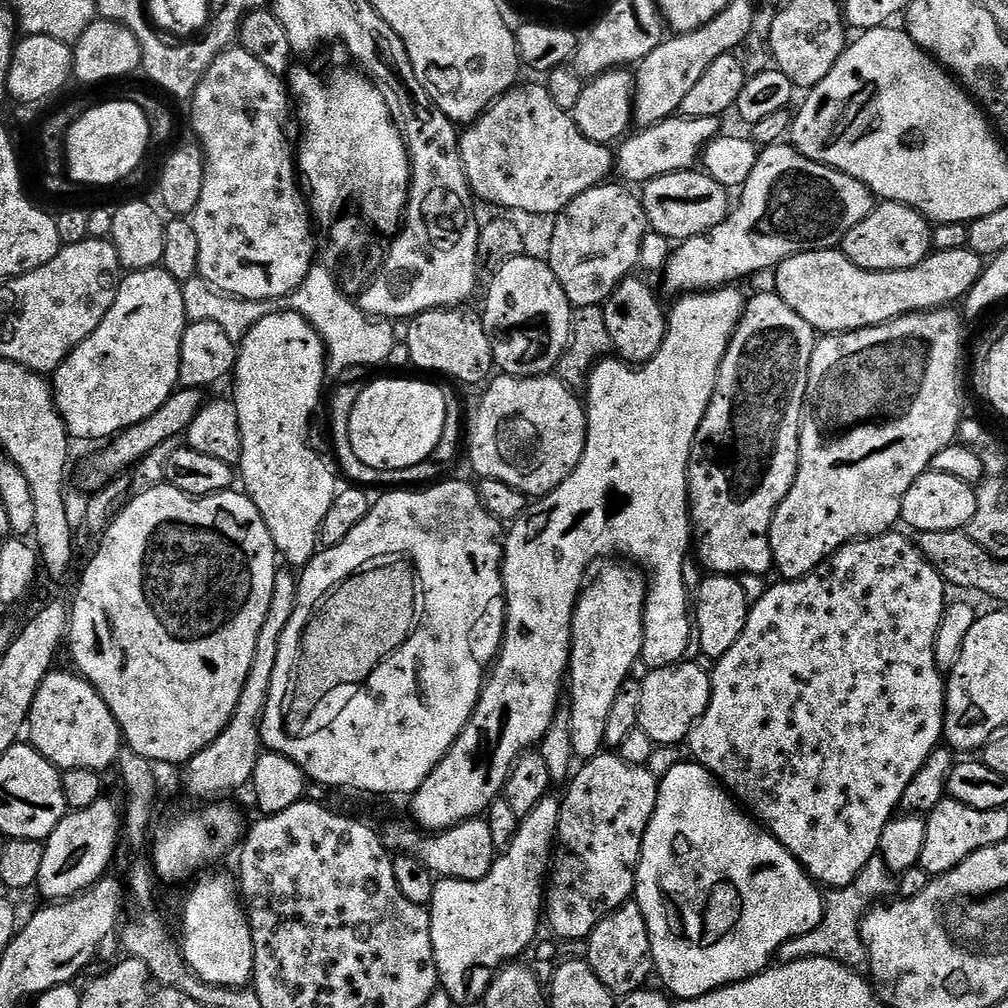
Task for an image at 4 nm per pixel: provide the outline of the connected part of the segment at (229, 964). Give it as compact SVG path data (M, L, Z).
M215 872L201 875L191 885L193 888L180 912L178 943L184 961L200 980L223 988L242 988L252 980L254 970L254 942L248 913L238 891L237 877L233 873L231 876L228 872Z

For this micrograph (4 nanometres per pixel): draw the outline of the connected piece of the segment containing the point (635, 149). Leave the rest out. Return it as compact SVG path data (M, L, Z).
M677 114L671 116L669 120L663 120L649 128L633 131L619 145L620 152L618 148L614 156L615 171L618 176L620 172L621 176L619 179L628 186L636 186L632 184L643 186L666 174L695 169L698 161L704 155L704 147L721 135L720 123L722 120L718 116L690 118L683 114Z

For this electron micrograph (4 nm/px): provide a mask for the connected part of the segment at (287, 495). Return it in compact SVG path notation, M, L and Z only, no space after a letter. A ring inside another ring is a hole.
M273 310L266 318L262 318L262 322L258 322L250 331L244 335L244 339L239 341L238 355L236 358L236 366L234 369L234 381L236 380L236 389L230 393L231 399L234 401L238 410L238 426L242 434L242 454L240 455L240 463L238 465L238 476L244 479L242 485L243 491L254 502L254 506L258 506L258 510L262 514L262 522L266 522L266 530L270 530L270 538L274 542L277 553L282 557L285 565L291 566L293 569L303 569L304 565L312 561L312 557L318 551L320 541L320 527L323 519L330 511L330 506L334 502L338 485L332 477L330 469L324 465L324 460L308 445L308 419L316 412L316 403L320 400L320 395L324 392L324 376L326 377L326 365L328 363L328 353L324 350L324 339L316 333L312 324L302 318L296 312L291 310Z

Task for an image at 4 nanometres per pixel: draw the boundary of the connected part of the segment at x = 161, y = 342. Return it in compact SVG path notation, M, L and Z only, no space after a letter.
M160 266L147 268L141 272L128 272L121 279L120 288L117 290L116 297L114 298L114 306L110 306L106 318L102 318L100 325L62 361L54 373L56 408L60 411L60 416L68 427L68 435L73 441L100 440L99 442L104 442L113 436L118 436L130 426L134 426L138 422L150 418L150 414L157 412L170 399L173 392L177 391L180 382L180 347L182 346L182 334L186 327L184 303L182 302L183 293L184 289L181 281L174 279L169 272L165 272L163 267Z

